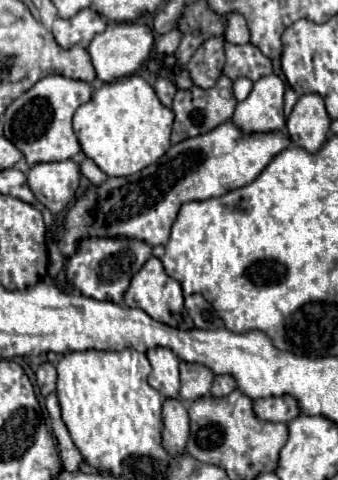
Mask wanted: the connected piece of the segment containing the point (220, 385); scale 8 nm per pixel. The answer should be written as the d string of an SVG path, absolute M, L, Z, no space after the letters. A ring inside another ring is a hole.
M215 376L213 380L213 388L211 388L211 394L213 396L227 396L235 390L235 380L233 376Z

